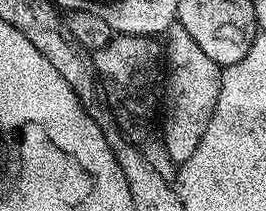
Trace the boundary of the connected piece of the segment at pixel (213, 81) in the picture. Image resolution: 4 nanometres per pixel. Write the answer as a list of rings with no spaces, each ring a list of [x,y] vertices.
[[[174,22],[169,26],[167,38],[164,40],[163,51],[167,56],[167,79],[169,75],[169,84],[163,87],[163,119],[165,115],[165,124],[160,124],[159,131],[163,136],[163,142],[167,153],[177,164],[187,161],[195,149],[199,149],[199,141],[215,113],[215,105],[219,101],[221,92],[221,76],[223,68],[203,49],[199,49],[199,44],[183,29],[183,25]]]

